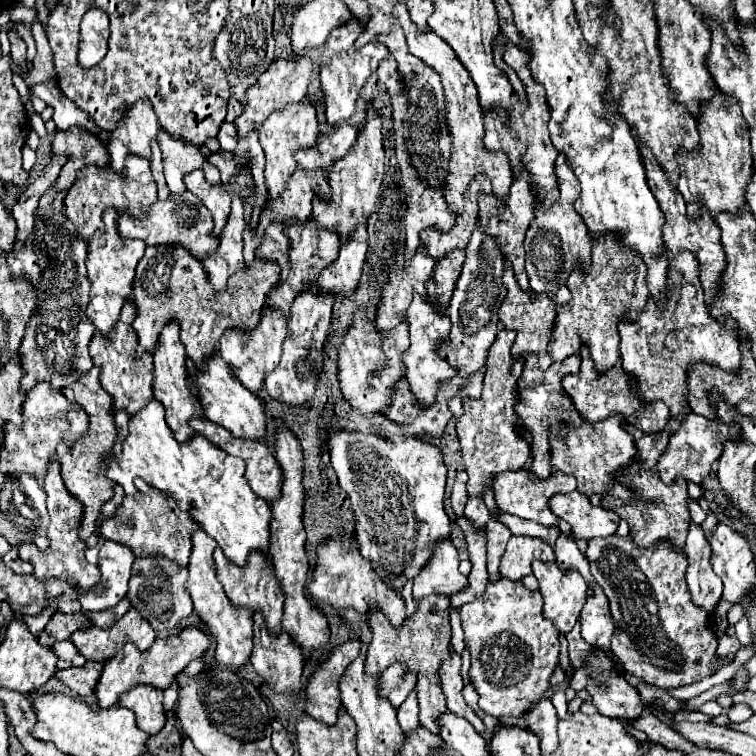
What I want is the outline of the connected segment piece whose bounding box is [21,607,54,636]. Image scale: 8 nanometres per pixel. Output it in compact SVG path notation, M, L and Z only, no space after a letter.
M49 607L43 610L39 616L23 615L21 618L28 625L30 632L37 636L45 628L53 614L54 609Z

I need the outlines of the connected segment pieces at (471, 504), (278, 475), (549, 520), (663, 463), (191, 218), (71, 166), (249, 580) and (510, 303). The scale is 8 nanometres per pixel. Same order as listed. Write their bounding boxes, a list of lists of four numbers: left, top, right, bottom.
[[464,497,490,531],[192,419,282,501],[492,469,576,527],[658,413,740,485],[118,191,218,261],[38,127,108,217],[214,547,284,635],[498,265,570,369]]

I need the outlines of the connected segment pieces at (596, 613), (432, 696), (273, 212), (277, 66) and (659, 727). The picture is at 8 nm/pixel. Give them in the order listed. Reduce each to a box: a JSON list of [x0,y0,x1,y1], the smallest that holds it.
[[580,583,614,649],[418,673,446,731],[256,167,330,237],[234,55,312,137],[632,711,696,753]]

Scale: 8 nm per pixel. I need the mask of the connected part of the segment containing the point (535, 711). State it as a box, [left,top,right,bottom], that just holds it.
[524,697,558,755]

